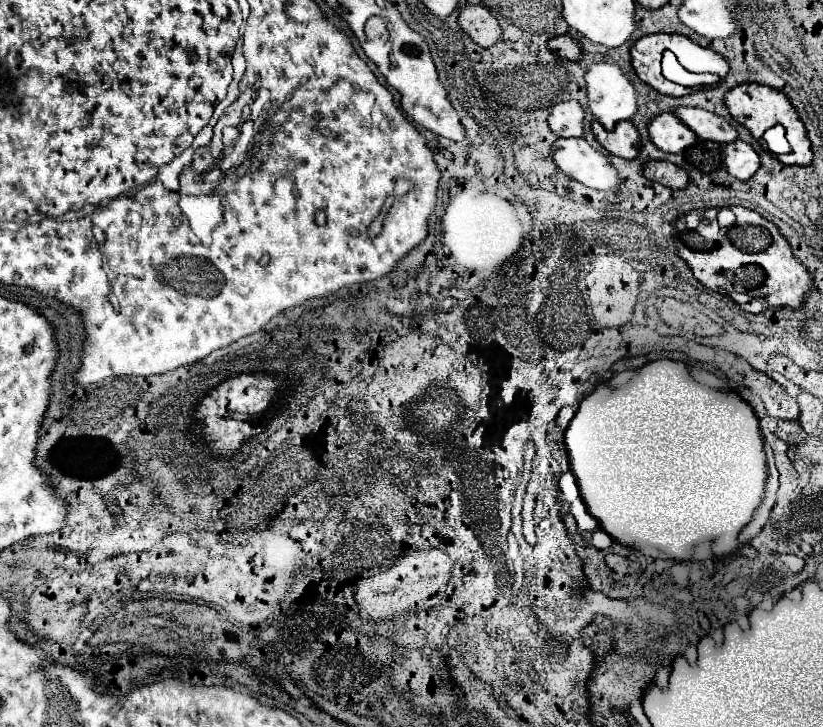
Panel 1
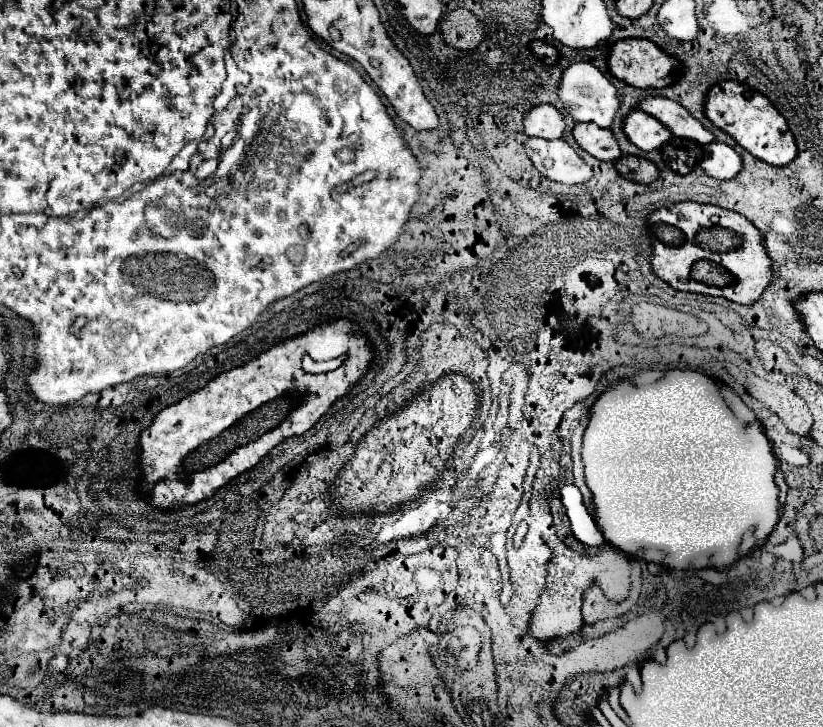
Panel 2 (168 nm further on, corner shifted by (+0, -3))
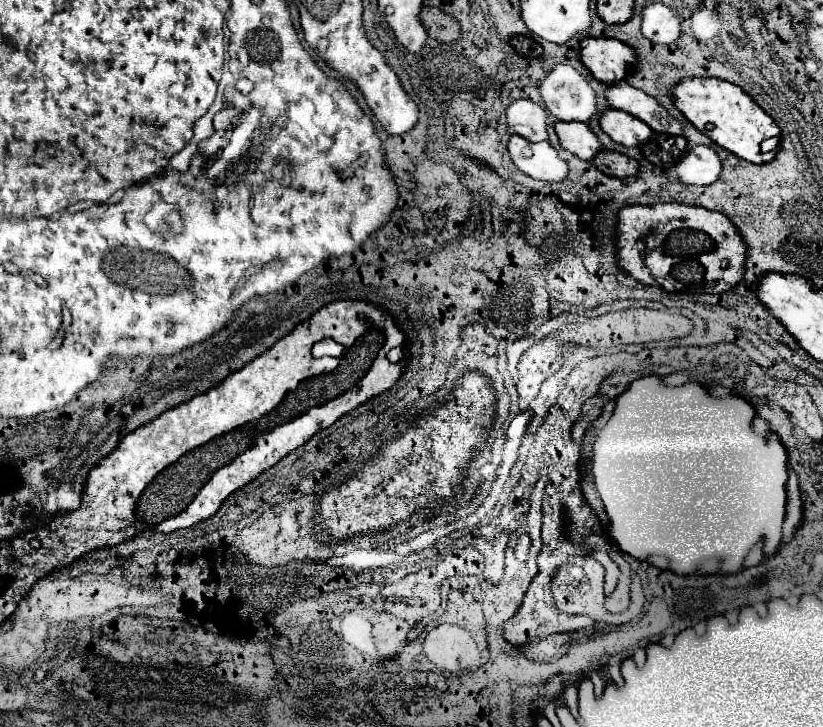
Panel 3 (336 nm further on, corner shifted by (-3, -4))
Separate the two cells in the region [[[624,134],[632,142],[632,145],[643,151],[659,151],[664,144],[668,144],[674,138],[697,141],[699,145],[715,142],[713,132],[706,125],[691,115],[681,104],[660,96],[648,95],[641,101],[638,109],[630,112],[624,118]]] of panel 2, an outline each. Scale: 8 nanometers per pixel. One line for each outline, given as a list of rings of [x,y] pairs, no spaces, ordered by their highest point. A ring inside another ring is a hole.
[[[648,95],[641,101],[638,109],[648,112],[660,123],[671,130],[675,138],[697,141],[699,145],[715,142],[713,132],[691,115],[681,104],[660,96]]]
[[[640,109],[630,112],[629,115],[624,118],[624,134],[627,135],[632,145],[648,152],[659,151],[664,144],[668,144],[675,138],[671,130],[665,127],[665,124],[660,123],[654,116]]]

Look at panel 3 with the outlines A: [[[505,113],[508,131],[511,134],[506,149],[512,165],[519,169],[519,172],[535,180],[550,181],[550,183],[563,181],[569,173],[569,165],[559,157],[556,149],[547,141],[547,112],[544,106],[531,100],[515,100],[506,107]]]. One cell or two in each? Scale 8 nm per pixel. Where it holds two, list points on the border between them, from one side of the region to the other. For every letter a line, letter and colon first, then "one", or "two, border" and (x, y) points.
A: two, border (511, 134), (520, 134), (527, 140), (546, 141)

